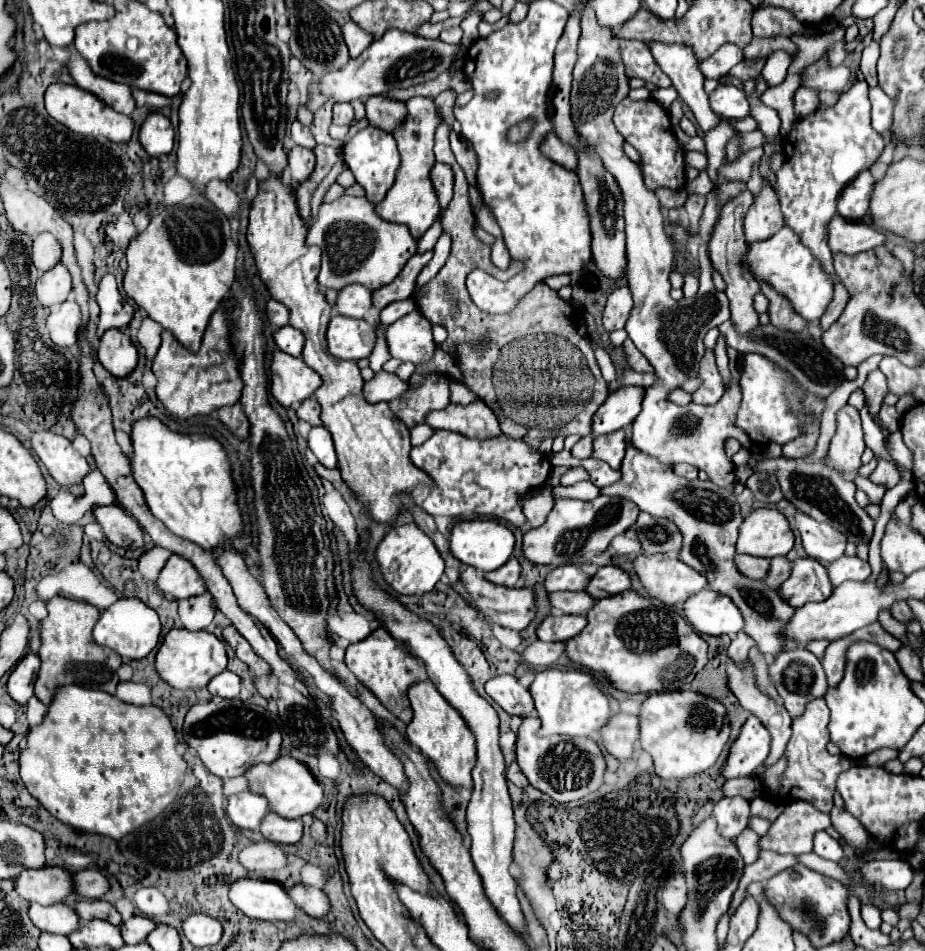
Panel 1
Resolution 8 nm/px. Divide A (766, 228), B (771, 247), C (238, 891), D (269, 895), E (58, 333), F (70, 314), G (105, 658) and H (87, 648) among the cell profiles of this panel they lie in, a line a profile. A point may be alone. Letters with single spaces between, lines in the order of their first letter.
A
B
C D
E F
G H

